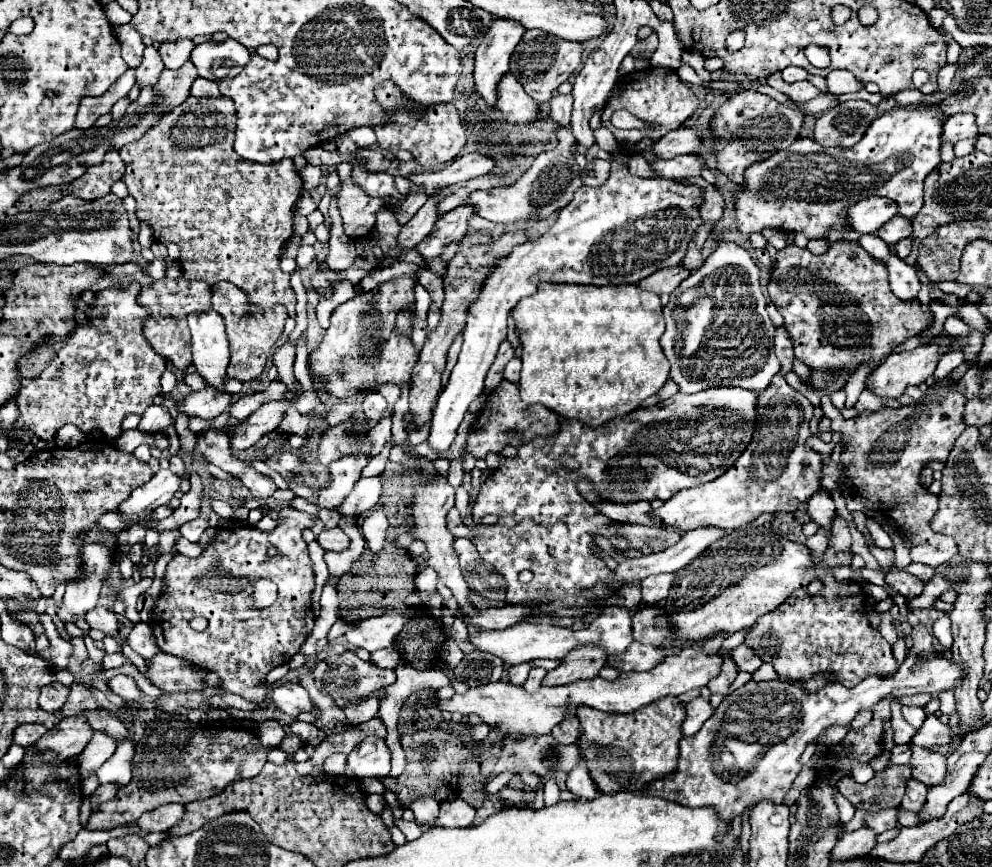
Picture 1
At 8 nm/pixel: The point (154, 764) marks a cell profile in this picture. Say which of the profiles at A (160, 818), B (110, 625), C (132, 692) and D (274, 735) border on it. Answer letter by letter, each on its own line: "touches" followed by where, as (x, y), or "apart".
A: touches (159, 806)
B: apart
C: apart
D: touches (260, 740)

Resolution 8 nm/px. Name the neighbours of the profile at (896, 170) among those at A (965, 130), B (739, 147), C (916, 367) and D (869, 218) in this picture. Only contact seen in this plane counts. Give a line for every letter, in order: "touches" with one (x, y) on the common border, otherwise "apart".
A: touches (941, 130)
B: touches (765, 158)
C: apart
D: touches (865, 198)

